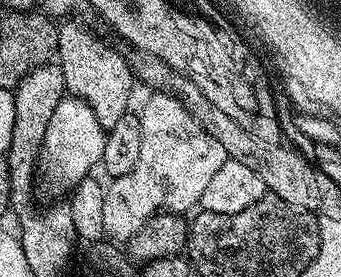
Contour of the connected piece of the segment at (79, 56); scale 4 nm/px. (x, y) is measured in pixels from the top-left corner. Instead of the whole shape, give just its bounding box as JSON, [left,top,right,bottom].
[57,18,133,129]

